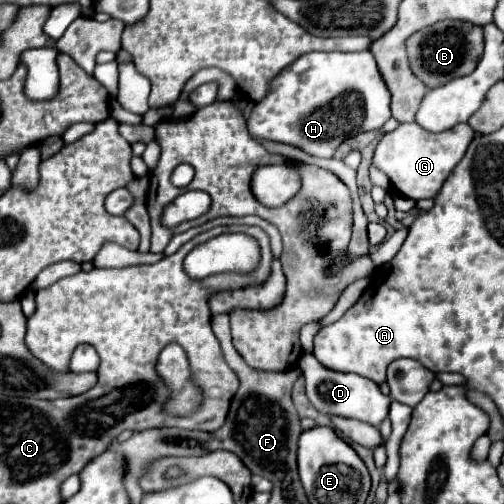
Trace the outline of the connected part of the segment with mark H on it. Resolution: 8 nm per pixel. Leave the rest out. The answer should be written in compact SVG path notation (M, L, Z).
M369 49L357 53L341 53L341 51L305 53L297 61L293 61L293 65L285 67L279 75L273 77L267 95L251 109L251 115L247 119L247 129L249 135L255 139L287 143L315 157L333 157L335 149L345 139L363 131L381 129L385 121L391 117L389 103L391 103L391 93Z

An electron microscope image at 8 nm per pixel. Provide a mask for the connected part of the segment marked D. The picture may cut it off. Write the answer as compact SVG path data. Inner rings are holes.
M311 353L301 355L297 365L303 369L303 377L305 377L305 385L307 385L307 397L319 413L337 415L337 417L345 417L345 419L357 419L357 421L363 421L363 423L369 423L375 427L387 417L391 399L385 397L379 391L379 385L373 383L371 379L355 375L355 373L331 371L331 369L323 367Z

